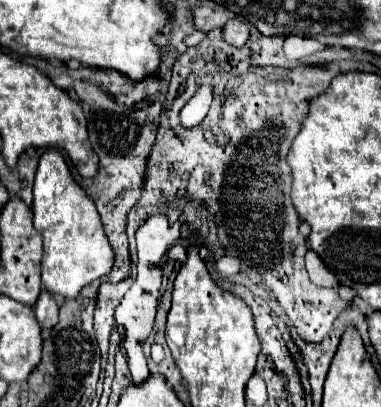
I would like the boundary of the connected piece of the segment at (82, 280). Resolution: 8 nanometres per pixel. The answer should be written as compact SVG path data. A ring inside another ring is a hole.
M45 150L39 158L33 186L35 228L43 236L41 278L49 292L75 298L79 290L113 268L113 248L103 232L95 202L73 180L69 166L57 150Z

